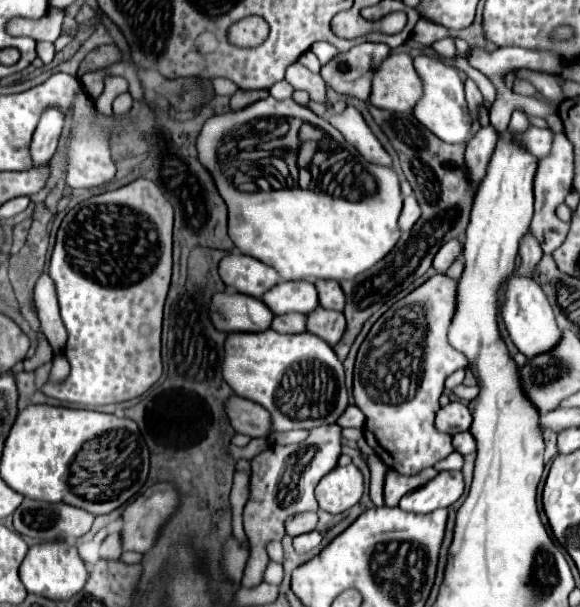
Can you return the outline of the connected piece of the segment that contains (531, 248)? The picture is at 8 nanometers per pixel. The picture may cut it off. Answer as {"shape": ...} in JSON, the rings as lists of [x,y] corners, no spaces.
{"shape":[[[531,232],[523,238],[521,248],[519,248],[519,256],[521,256],[521,266],[517,268],[517,276],[523,276],[523,274],[525,274],[525,276],[533,278],[533,274],[535,274],[535,264],[539,264],[543,252],[541,252],[541,248],[539,248],[539,244],[537,244],[537,240],[533,238]]]}

